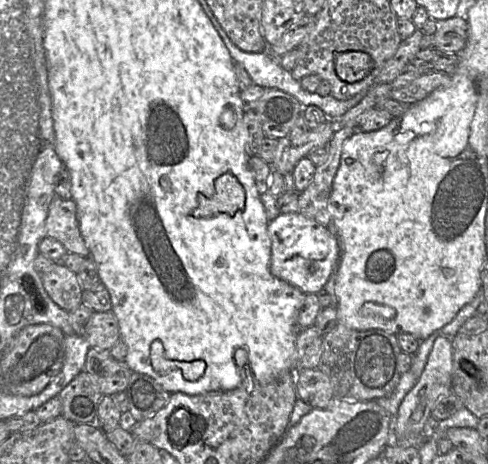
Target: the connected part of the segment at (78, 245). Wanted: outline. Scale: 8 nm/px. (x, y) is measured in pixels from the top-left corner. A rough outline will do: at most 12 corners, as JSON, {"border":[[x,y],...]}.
{"border":[[54,197],[46,236],[90,257],[72,198]]}

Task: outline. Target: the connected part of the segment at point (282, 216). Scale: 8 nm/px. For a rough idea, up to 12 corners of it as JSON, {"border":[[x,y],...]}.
{"border":[[295,212],[268,223],[271,274],[304,294],[339,261],[328,227]]}

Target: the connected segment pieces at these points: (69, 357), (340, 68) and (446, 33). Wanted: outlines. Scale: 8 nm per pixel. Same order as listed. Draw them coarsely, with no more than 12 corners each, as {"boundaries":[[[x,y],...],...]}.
{"boundaries":[[[65,336],[61,390],[84,370],[89,344]],[[363,51],[335,58],[335,71],[347,83],[364,79],[374,60]],[[465,17],[438,21],[434,48],[460,52],[468,42]]]}

